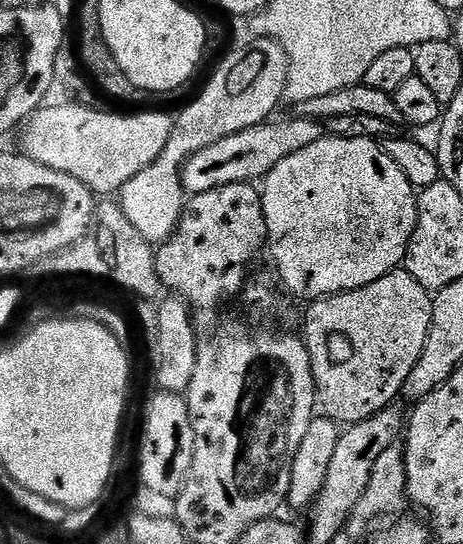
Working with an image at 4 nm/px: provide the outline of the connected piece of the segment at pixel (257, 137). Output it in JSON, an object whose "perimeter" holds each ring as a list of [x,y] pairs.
{"perimeter":[[[291,115],[287,121],[278,120],[253,125],[236,135],[228,135],[228,139],[220,139],[220,143],[212,143],[212,147],[204,147],[204,151],[189,157],[186,166],[182,168],[183,190],[193,195],[229,185],[257,182],[265,178],[266,174],[272,171],[272,167],[280,163],[280,159],[288,159],[288,155],[296,155],[296,151],[312,147],[312,143],[316,143],[324,136],[324,125],[321,120],[297,115]]]}

